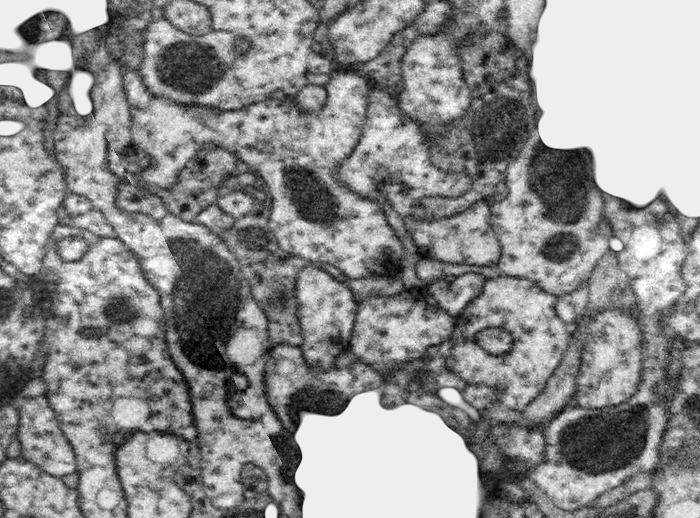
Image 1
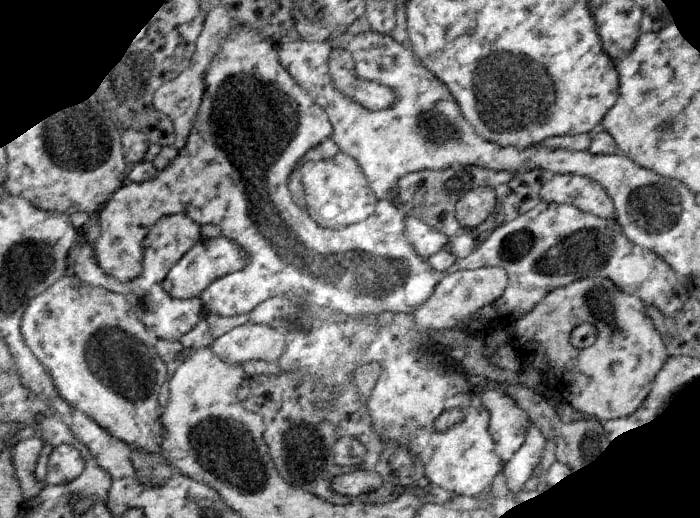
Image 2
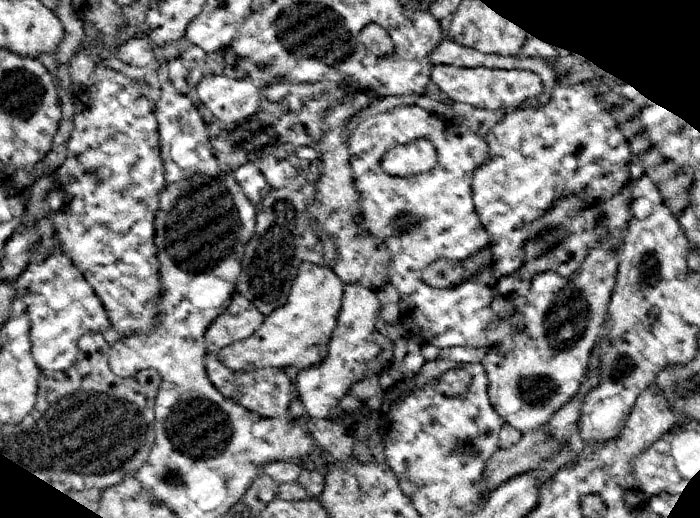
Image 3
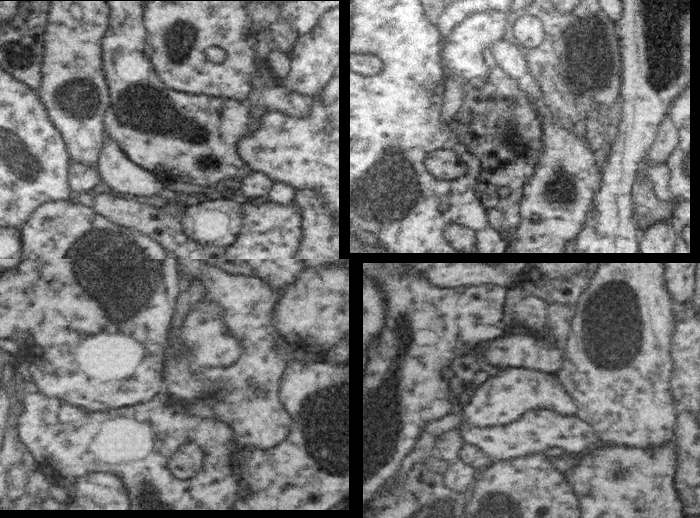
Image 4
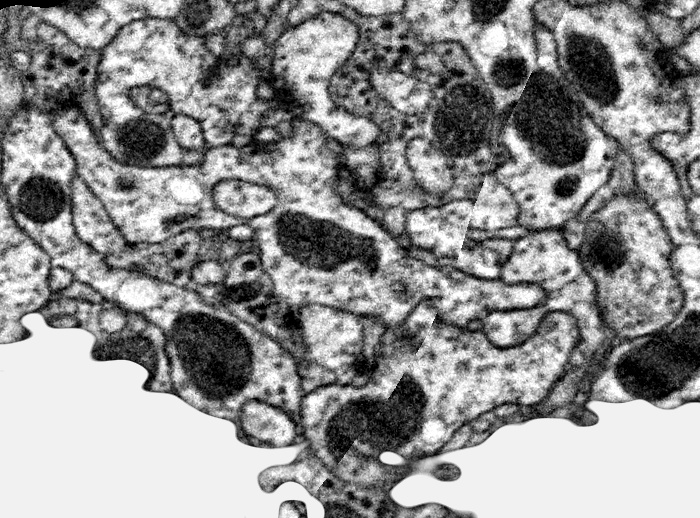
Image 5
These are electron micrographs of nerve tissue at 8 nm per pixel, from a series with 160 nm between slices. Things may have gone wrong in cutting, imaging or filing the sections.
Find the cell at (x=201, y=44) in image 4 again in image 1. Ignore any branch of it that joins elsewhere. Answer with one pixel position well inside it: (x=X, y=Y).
(x=206, y=70)

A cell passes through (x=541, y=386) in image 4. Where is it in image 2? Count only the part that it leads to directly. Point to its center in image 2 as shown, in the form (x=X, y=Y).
(x=173, y=235)

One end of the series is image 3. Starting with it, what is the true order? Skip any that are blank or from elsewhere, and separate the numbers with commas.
3, 1, 5, 2, 4

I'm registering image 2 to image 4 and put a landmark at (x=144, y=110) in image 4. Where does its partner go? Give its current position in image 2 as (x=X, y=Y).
(x=596, y=247)

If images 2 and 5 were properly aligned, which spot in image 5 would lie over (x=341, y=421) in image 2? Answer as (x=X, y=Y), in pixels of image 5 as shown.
(x=418, y=128)

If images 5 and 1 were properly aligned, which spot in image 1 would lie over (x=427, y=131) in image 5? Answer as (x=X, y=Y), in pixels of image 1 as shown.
(x=462, y=130)

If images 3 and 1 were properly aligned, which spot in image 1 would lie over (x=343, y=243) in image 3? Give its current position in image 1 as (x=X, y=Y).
(x=327, y=235)

